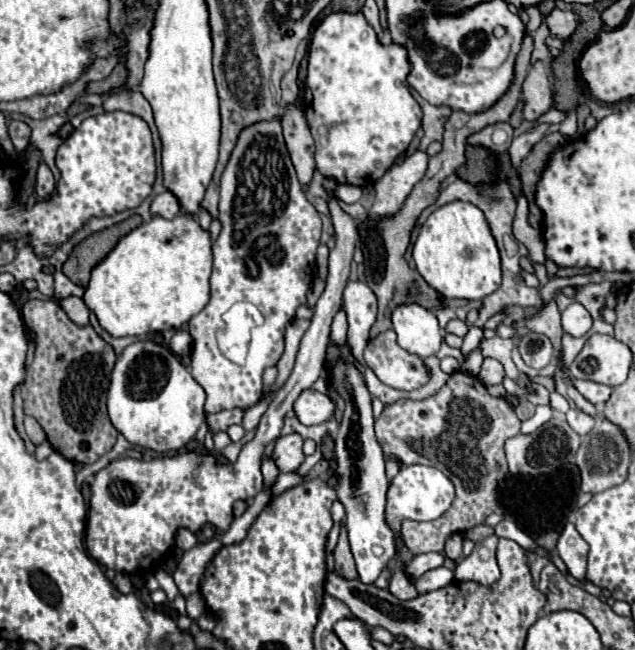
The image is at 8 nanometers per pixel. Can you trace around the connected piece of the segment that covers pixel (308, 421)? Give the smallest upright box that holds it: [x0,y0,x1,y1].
[293,389,335,425]

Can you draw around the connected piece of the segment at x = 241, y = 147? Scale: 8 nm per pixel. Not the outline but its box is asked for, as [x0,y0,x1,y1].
[189,115,321,413]

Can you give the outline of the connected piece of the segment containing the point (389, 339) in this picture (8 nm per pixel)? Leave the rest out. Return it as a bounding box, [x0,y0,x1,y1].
[365,329,427,389]

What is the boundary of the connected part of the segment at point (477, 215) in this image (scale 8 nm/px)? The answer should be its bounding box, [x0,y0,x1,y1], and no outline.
[413,203,501,301]

